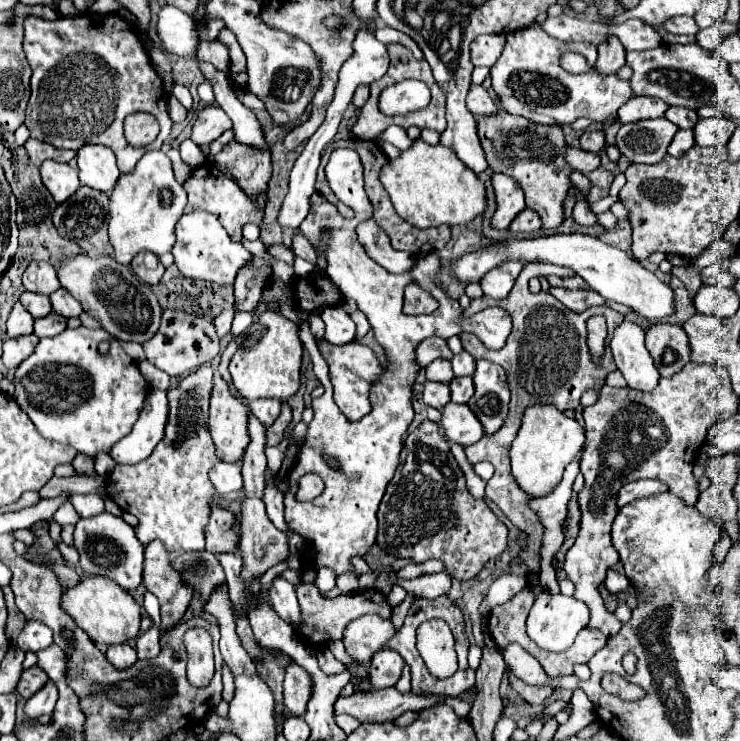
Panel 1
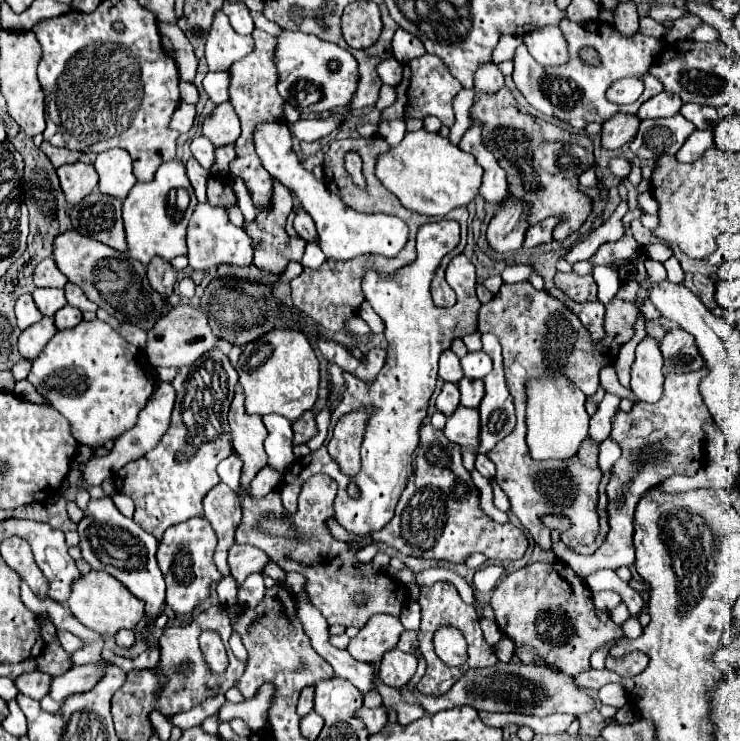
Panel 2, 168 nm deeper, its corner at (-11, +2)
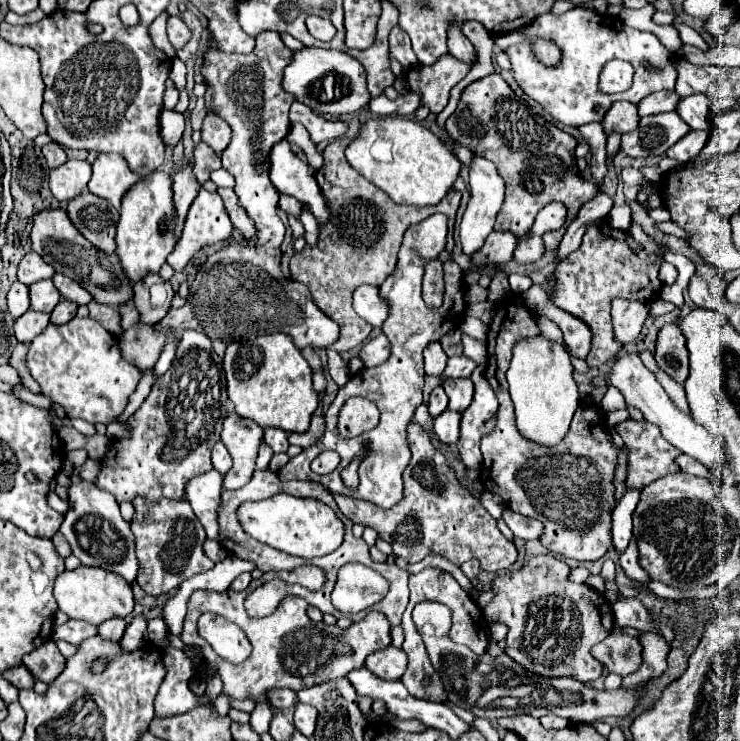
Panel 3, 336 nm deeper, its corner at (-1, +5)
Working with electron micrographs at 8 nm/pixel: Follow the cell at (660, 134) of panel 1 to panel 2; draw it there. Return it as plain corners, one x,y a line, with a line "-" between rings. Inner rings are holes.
679,113
665,119
645,119
629,147
641,159
659,159
663,155
675,155
693,131
695,125

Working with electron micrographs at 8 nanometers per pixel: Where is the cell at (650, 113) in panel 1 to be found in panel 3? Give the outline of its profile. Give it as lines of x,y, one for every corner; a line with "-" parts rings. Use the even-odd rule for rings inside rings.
671,90
671,92
657,92
651,94
649,98
643,98
637,106
639,106
639,116
653,116
653,114
661,114
661,112
671,112
677,108
679,104
679,96

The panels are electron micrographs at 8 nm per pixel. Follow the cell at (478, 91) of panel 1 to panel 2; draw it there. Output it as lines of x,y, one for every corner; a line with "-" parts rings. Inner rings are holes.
487,63
479,73
475,73
475,95
493,95
499,89
503,89
503,75
501,71
493,65

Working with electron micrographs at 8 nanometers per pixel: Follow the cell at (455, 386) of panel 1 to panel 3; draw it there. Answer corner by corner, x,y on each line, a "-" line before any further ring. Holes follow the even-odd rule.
445,378
443,390
449,398
449,410
465,412
473,400
473,382
469,378

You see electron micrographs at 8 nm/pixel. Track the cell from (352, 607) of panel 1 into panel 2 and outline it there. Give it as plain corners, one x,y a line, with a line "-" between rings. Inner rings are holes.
319,473
309,477
303,483
301,489
301,501
297,513
287,513
281,505
279,493
271,491
263,501
251,501
249,495
243,497
243,521
235,533
237,543
249,543
259,545
269,557
273,557
275,563
283,571
299,571
307,577
305,593
309,595
311,605
315,605
329,625
343,625
343,627
357,627
361,629
367,619
375,613
389,613
399,617
403,605
407,603
407,591
401,581
387,579
385,575
379,575
369,565
363,565
355,559
355,553
347,547
345,541
335,541
331,533
325,527
325,519
333,517
331,505
337,493
337,481
-
261,517
285,517
287,523
293,525
295,535
293,537
275,537
269,533
263,533
261,529
-
357,595
363,595
363,603
357,603

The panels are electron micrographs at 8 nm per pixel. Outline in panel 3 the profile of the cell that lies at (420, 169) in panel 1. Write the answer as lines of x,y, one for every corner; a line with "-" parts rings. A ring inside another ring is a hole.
385,116
361,124
359,136
345,150
347,162
369,182
379,186
399,204
433,206
437,204
459,176
461,162
447,146
415,118

